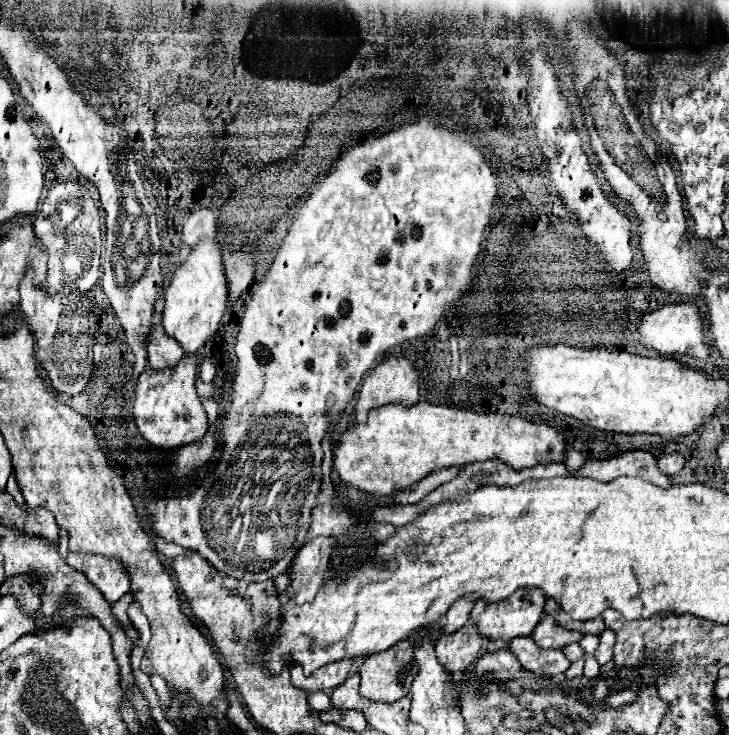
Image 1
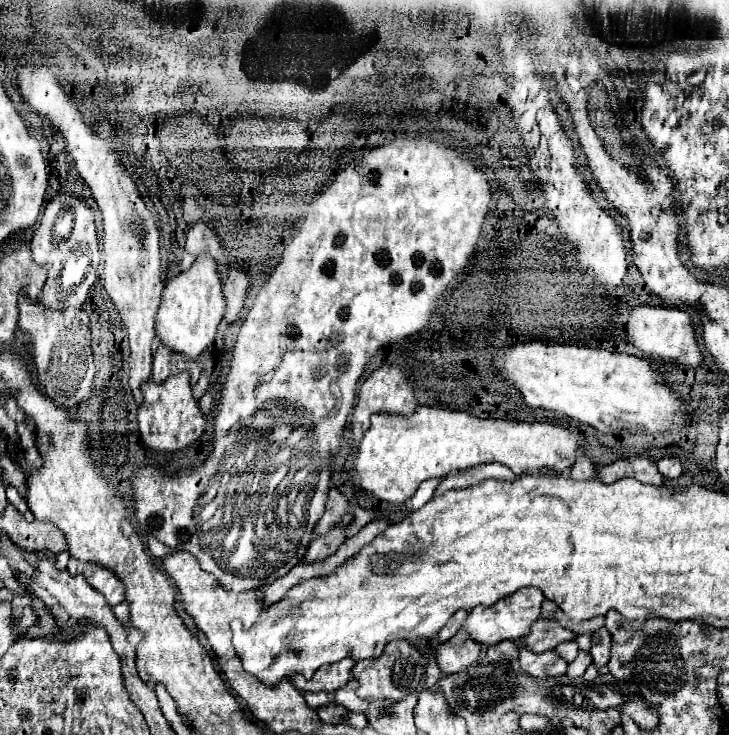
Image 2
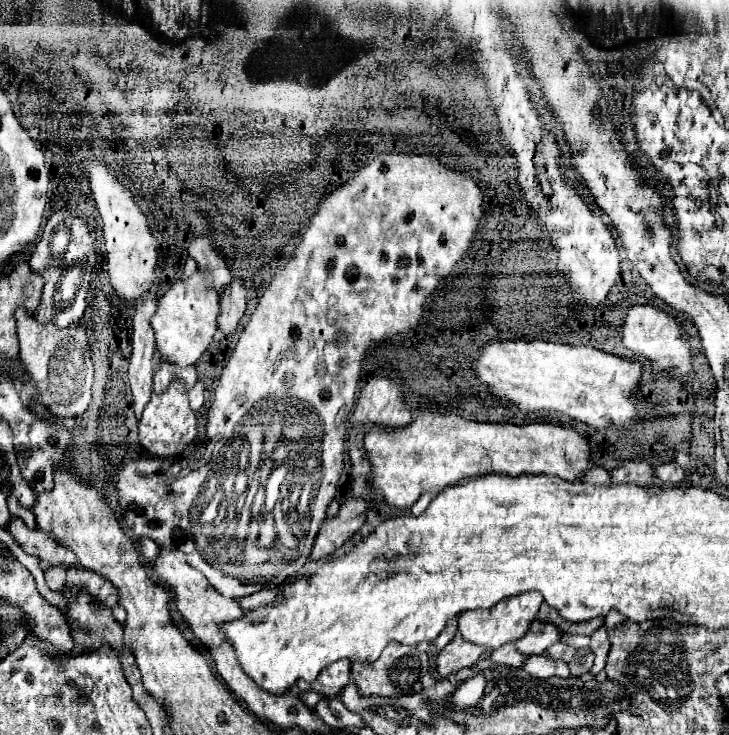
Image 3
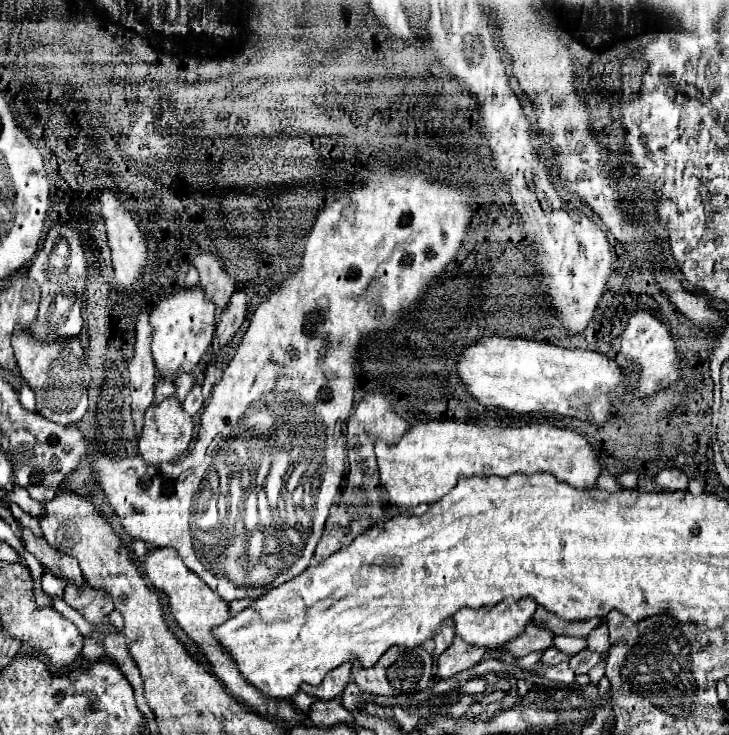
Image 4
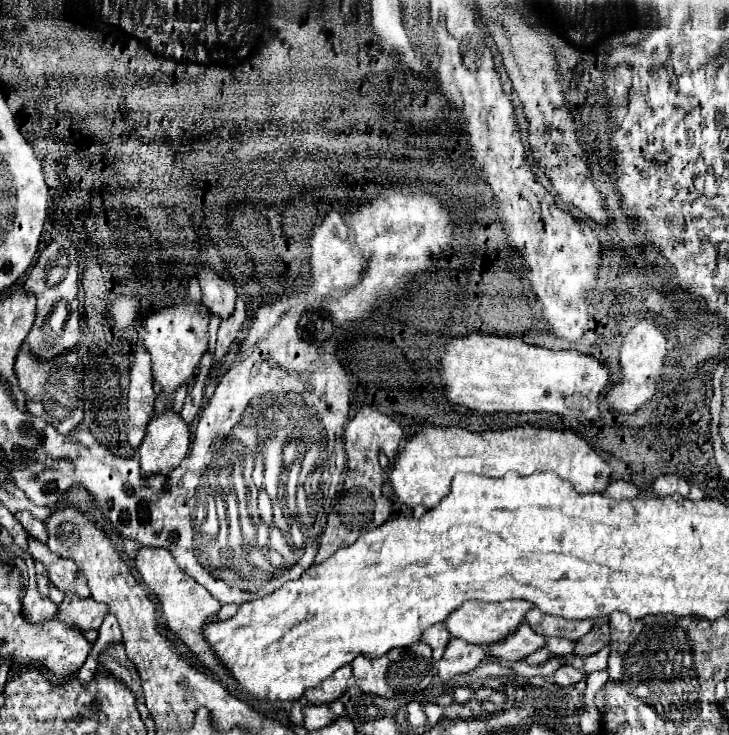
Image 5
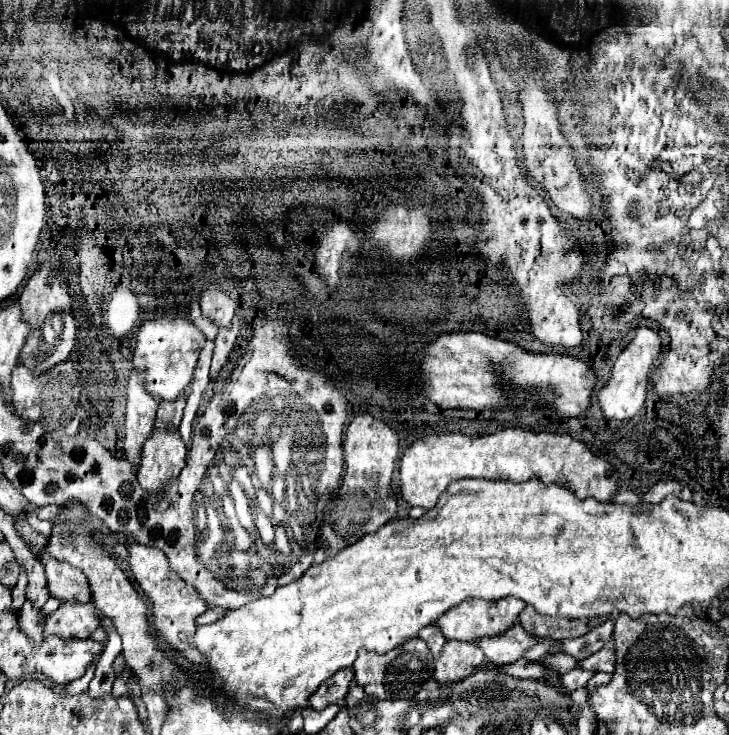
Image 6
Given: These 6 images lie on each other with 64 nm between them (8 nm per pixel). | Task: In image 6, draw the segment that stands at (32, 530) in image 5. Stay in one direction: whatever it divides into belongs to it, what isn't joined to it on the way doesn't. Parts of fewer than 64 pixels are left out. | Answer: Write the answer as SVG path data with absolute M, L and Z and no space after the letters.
M28 512L26 516L28 516L28 522L30 522L34 528L38 528L38 532L44 532L46 536L50 536L52 526L54 526L50 520L40 520L40 518L36 518L36 516L34 516L34 514L30 514L30 512Z

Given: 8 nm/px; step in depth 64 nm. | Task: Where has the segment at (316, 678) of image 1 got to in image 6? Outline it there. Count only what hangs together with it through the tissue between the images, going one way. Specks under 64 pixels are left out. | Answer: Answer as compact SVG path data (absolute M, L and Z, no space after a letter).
M344 668L340 672L336 672L334 676L330 676L328 680L324 680L320 684L320 688L312 694L312 700L310 700L310 706L314 710L322 710L326 708L328 704L340 704L348 690L350 690L350 684L354 680L354 672L350 668Z

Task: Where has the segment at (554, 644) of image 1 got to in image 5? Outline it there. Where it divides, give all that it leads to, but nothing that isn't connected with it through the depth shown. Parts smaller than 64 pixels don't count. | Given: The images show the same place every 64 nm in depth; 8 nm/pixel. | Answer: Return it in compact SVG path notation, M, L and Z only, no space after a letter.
M522 622L514 634L510 634L508 638L504 638L500 642L490 644L488 656L506 660L506 662L518 662L542 646L544 646L544 636L532 632L532 628L528 628L528 624Z

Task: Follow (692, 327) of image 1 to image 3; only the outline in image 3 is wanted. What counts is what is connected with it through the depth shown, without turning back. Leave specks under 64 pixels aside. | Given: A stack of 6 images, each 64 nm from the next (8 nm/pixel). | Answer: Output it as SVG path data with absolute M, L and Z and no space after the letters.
M632 306L628 316L626 316L626 324L624 324L624 332L622 332L622 344L630 352L644 356L650 362L652 370L656 370L656 372L668 372L670 376L680 378L692 370L690 344L688 344L688 340L684 340L684 328L680 326L680 322L674 316L664 314L658 308Z

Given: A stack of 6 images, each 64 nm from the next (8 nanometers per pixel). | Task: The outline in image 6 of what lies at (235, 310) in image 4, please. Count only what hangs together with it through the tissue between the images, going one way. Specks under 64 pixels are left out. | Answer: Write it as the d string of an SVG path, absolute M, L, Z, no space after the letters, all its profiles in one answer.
M238 308L236 312L236 320L232 322L232 328L220 328L218 336L216 336L216 348L214 348L214 358L212 358L212 368L210 368L210 378L216 380L220 370L224 368L224 364L228 362L228 356L236 344L238 332L240 332L240 318L242 318L242 310Z

